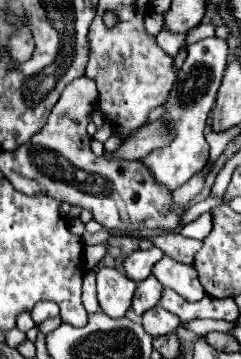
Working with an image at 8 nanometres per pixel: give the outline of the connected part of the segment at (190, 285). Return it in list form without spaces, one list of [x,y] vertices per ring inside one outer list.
[[[162,256],[162,260],[158,260],[154,264],[152,274],[158,280],[162,280],[162,284],[166,288],[176,290],[182,298],[186,298],[190,302],[198,302],[206,296],[192,264],[180,264],[170,256]]]

